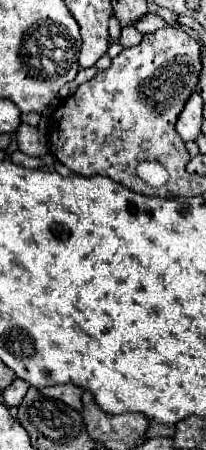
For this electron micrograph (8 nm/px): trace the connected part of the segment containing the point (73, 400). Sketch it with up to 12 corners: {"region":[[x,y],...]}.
{"region":[[72,384],[40,388],[42,394],[82,408],[82,390]]}

